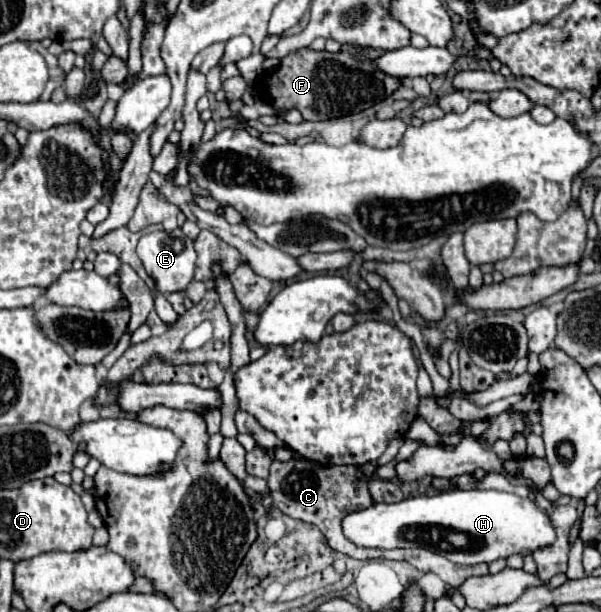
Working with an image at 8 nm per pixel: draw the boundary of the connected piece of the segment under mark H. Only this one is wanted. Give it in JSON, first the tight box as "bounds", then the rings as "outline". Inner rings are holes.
{"bounds":[343,489,555,565],"outline":[[[457,489],[443,491],[437,495],[421,495],[409,497],[399,503],[375,503],[373,507],[351,513],[343,519],[343,533],[349,541],[359,547],[377,547],[377,549],[397,549],[397,547],[425,547],[429,551],[447,557],[457,565],[477,565],[477,563],[493,563],[497,559],[507,559],[515,553],[533,553],[535,549],[543,549],[555,543],[555,527],[551,525],[551,513],[543,511],[529,497],[523,499],[515,493],[505,491],[481,491],[481,489]]]}

